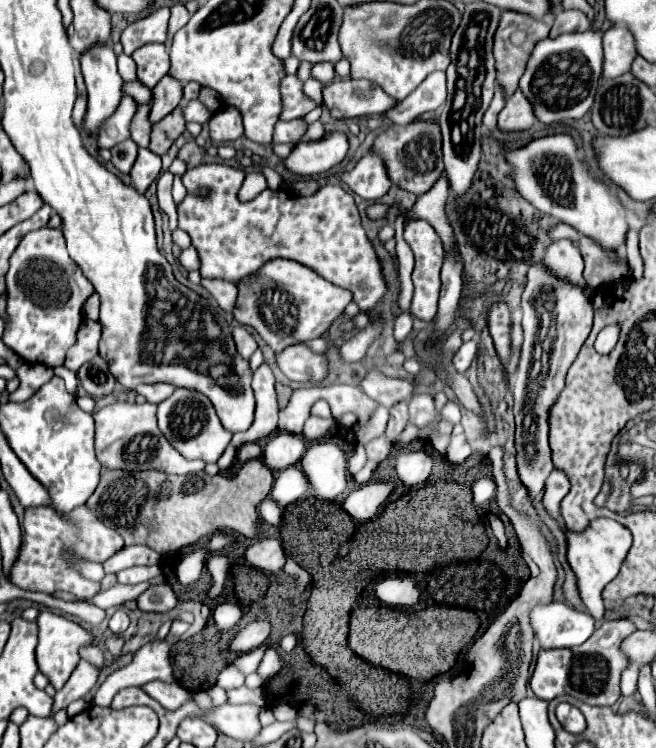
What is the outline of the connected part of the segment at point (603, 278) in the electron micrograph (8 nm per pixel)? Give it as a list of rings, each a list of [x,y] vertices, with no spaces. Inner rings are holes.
[[[582,236],[580,238],[580,252],[584,258],[584,278],[592,288],[600,288],[604,284],[622,282],[628,276],[626,260],[620,260],[616,254],[602,250],[596,242]]]

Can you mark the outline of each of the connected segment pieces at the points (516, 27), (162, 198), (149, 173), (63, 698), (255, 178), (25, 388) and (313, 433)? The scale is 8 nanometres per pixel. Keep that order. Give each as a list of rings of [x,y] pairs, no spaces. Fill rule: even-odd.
[[[504,12],[500,26],[494,34],[494,60],[496,60],[496,80],[506,96],[512,96],[512,92],[516,92],[518,88],[518,80],[524,74],[526,68],[526,60],[532,54],[532,48],[536,46],[536,42],[544,40],[550,32],[550,24],[542,22],[542,20],[534,20],[526,14],[520,12]]]
[[[164,172],[158,178],[158,202],[164,214],[168,214],[171,231],[178,228],[178,214],[174,198],[172,198],[172,174]]]
[[[140,148],[136,164],[132,166],[132,172],[130,172],[134,188],[144,194],[148,190],[148,186],[158,178],[160,168],[162,168],[160,156],[154,154],[154,152],[150,152],[148,148]]]
[[[80,660],[78,668],[74,670],[74,674],[72,674],[70,680],[66,682],[66,686],[56,692],[52,716],[54,716],[58,710],[66,708],[70,702],[74,702],[74,700],[78,700],[78,698],[84,698],[84,696],[92,690],[92,686],[96,684],[96,680],[98,680],[98,668],[94,668],[94,666],[92,666],[90,662],[86,662],[86,660]]]
[[[250,172],[250,174],[246,174],[246,178],[244,178],[244,184],[242,184],[242,188],[240,188],[240,192],[238,192],[238,196],[240,196],[240,200],[252,200],[254,196],[258,196],[262,190],[266,190],[268,186],[266,186],[266,178],[264,178],[264,174],[260,174],[260,172]]]
[[[24,362],[16,370],[16,374],[18,374],[20,386],[16,388],[16,392],[10,394],[10,400],[12,402],[22,402],[22,400],[28,400],[42,384],[46,384],[54,376],[54,370],[44,366],[44,364],[28,364],[28,362]]]
[[[310,416],[308,418],[308,422],[306,422],[306,426],[304,426],[304,438],[308,438],[308,440],[316,440],[316,438],[320,438],[320,436],[324,436],[328,430],[330,430],[330,426],[334,424],[334,418],[320,418],[320,416]]]

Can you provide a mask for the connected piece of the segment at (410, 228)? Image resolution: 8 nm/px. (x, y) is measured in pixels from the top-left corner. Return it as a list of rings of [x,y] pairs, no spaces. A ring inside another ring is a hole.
[[[416,220],[410,222],[404,228],[404,240],[414,252],[416,264],[412,270],[412,284],[414,284],[414,296],[412,296],[412,306],[410,312],[418,316],[420,320],[432,320],[438,310],[438,292],[440,292],[440,268],[444,262],[444,248],[440,242],[440,236],[434,232],[434,228],[426,220]]]

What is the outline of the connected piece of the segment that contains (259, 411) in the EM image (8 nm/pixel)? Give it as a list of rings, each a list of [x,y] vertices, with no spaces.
[[[254,392],[256,394],[256,418],[254,424],[246,431],[233,435],[231,444],[236,449],[245,443],[256,442],[272,434],[278,426],[278,404],[274,392]]]

